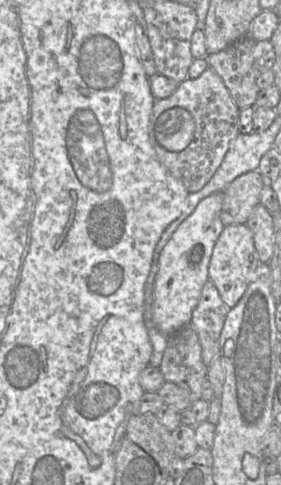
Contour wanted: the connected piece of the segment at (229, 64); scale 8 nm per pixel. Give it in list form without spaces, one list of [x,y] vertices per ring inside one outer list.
[[[246,35],[225,49],[206,56],[209,67],[221,77],[232,99],[240,110],[246,107],[254,107],[261,90],[256,83],[256,79],[261,73],[259,73],[254,63],[253,49],[255,44],[256,41]]]

